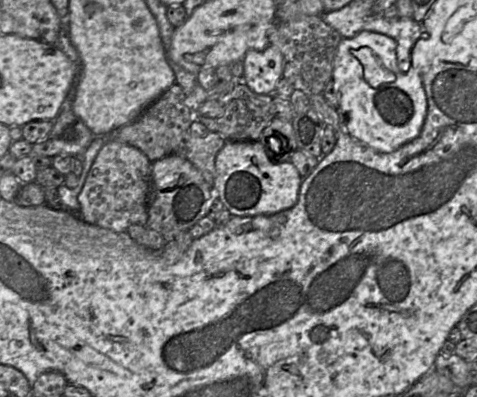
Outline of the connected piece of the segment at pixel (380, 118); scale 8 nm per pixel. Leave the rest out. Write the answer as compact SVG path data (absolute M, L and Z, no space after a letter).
M363 31L352 38L342 37L338 45L333 63L332 82L334 84L336 97L339 101L339 112L343 119L343 130L356 139L365 142L372 148L381 152L396 151L405 144L415 140L421 134L427 114L427 96L422 84L422 80L414 68L411 67L407 72L403 72L400 69L396 54L396 47L396 41L385 34L372 31Z

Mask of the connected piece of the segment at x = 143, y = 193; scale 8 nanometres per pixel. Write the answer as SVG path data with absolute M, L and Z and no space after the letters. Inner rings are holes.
M108 141L99 151L78 196L79 218L88 224L125 234L134 224L148 221L152 162L139 149L127 143Z

